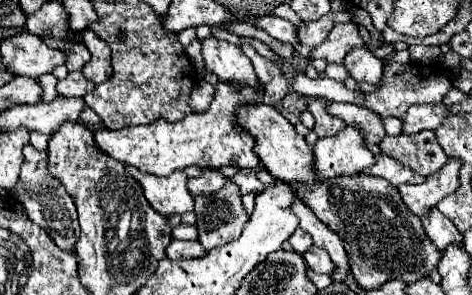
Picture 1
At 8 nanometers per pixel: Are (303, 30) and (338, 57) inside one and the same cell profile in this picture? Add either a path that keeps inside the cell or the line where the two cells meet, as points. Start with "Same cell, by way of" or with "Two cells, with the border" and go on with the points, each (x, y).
Two cells, with the border (314, 47), (326, 40), (328, 33), (330, 33), (336, 23), (352, 20)

